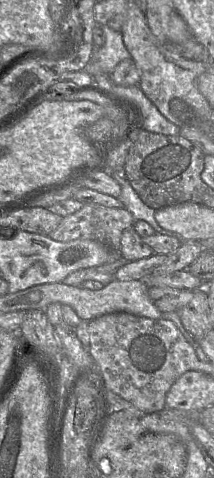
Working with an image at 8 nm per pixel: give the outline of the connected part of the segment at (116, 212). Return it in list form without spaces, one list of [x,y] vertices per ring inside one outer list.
[[[84,203],[77,212],[63,217],[49,237],[58,242],[88,239],[101,243],[120,258],[122,232],[134,225],[134,217],[124,207],[106,207],[101,204]]]

